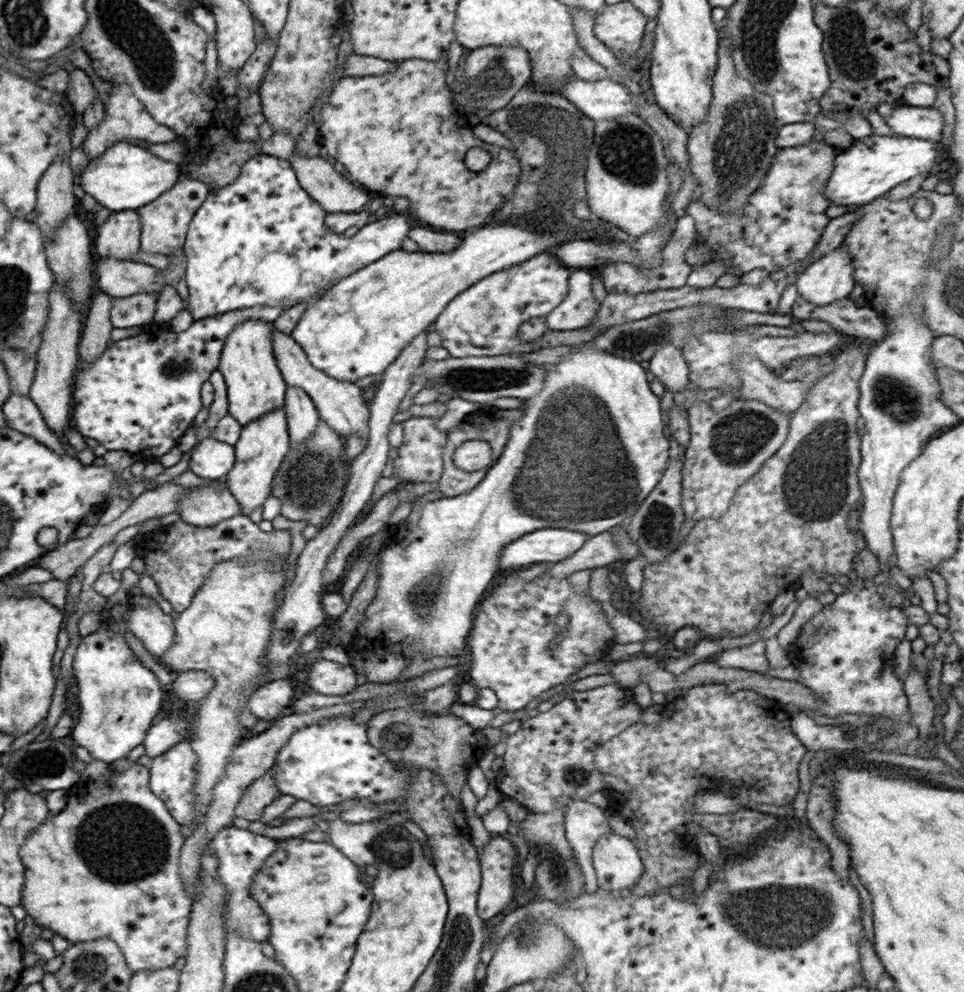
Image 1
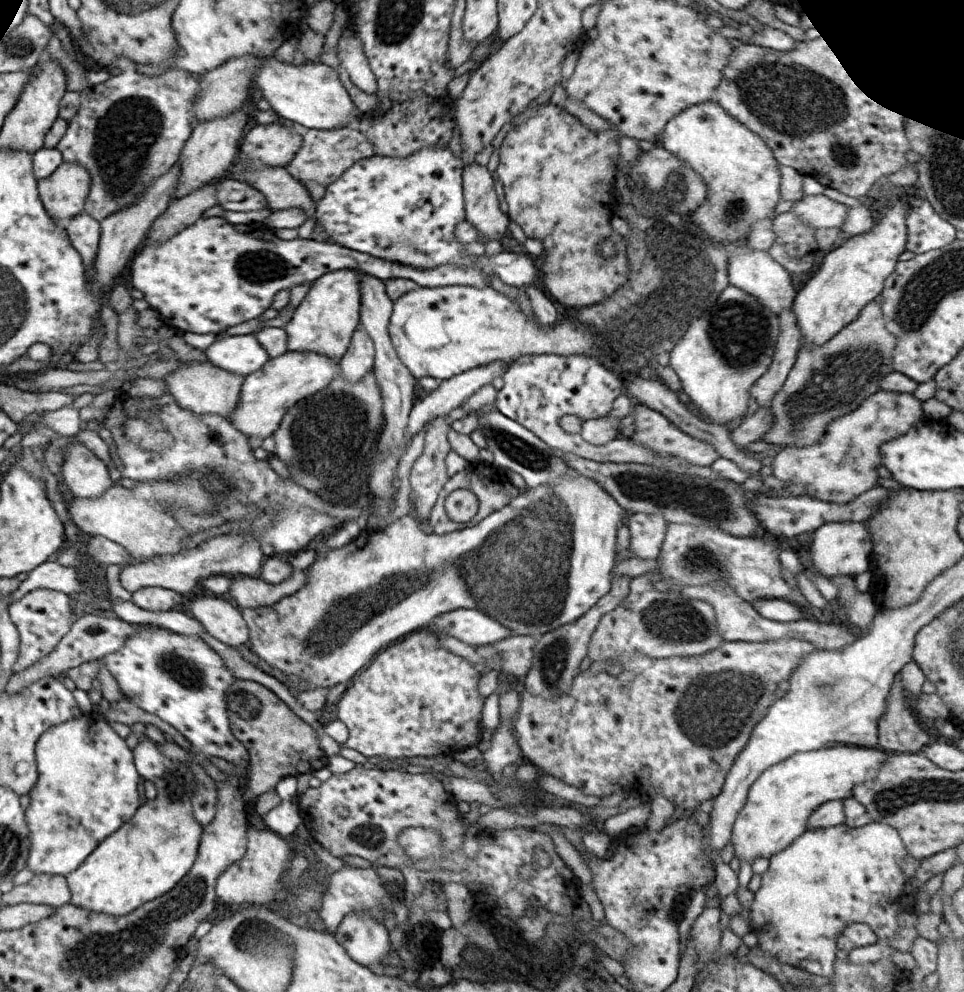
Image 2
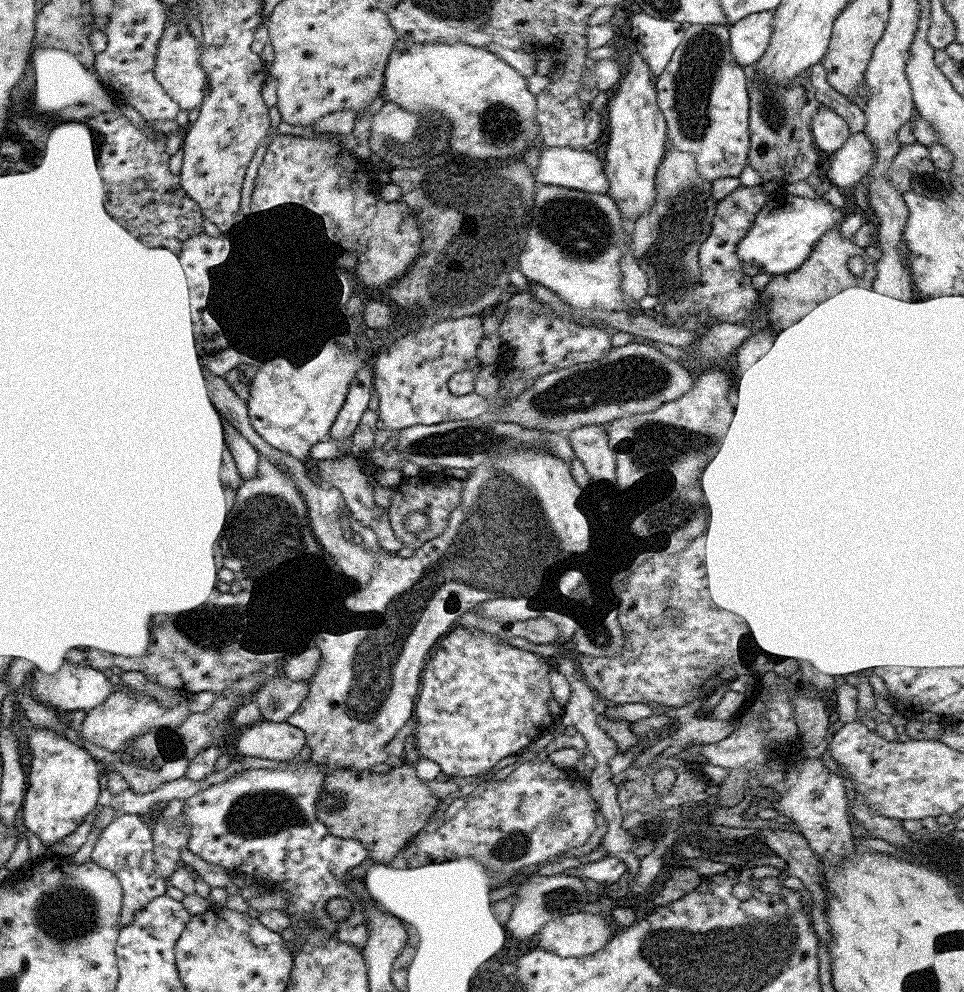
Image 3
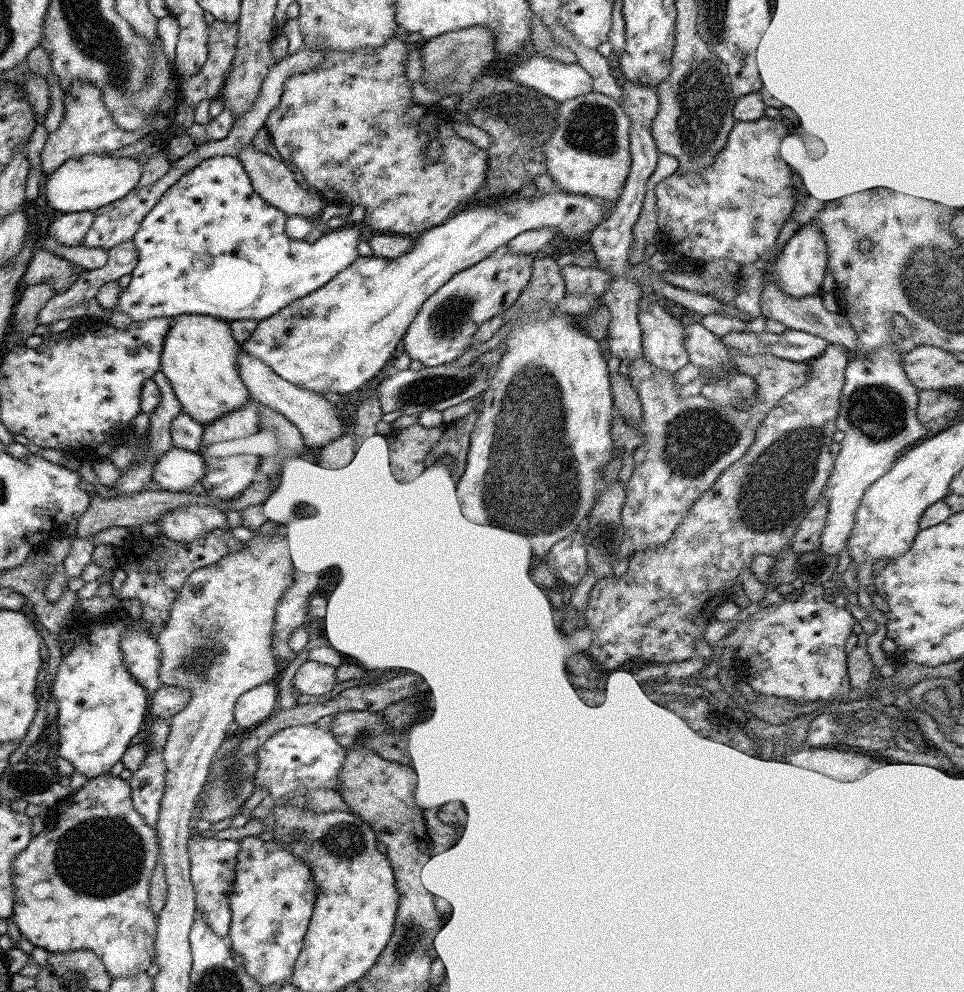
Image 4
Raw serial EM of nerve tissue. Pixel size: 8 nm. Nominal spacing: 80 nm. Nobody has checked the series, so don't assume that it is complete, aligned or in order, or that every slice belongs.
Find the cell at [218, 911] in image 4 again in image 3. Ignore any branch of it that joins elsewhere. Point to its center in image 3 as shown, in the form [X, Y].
[150, 991]

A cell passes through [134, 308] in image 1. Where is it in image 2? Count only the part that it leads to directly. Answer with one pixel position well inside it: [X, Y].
[237, 197]

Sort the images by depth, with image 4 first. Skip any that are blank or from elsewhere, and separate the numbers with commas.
4, 1, 2, 3

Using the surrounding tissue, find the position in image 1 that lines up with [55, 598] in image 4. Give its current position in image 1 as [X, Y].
[79, 580]

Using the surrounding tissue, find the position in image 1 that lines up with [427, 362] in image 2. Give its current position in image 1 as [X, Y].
[360, 367]

